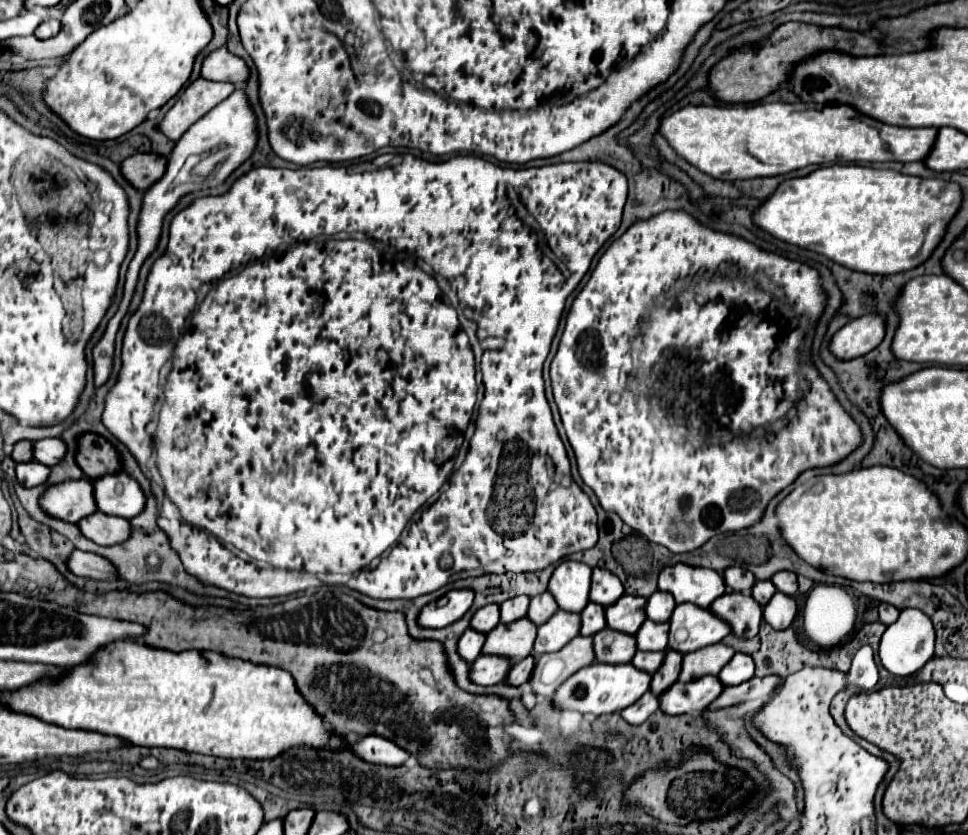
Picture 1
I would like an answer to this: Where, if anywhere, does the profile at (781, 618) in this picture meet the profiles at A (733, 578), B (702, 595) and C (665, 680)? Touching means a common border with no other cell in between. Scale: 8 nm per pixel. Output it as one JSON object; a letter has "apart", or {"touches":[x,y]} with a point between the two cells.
{"A":"apart","B":"apart","C":"apart"}

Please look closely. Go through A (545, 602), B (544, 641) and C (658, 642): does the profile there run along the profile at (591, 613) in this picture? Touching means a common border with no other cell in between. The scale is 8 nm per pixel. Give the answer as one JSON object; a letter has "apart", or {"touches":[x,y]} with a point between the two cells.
{"A":"apart","B":{"touches":[579,623]},"C":"apart"}

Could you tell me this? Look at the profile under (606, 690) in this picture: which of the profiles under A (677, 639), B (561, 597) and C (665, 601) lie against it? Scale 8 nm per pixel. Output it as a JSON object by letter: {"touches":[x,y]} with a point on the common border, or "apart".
{"A":"apart","B":"apart","C":"apart"}

